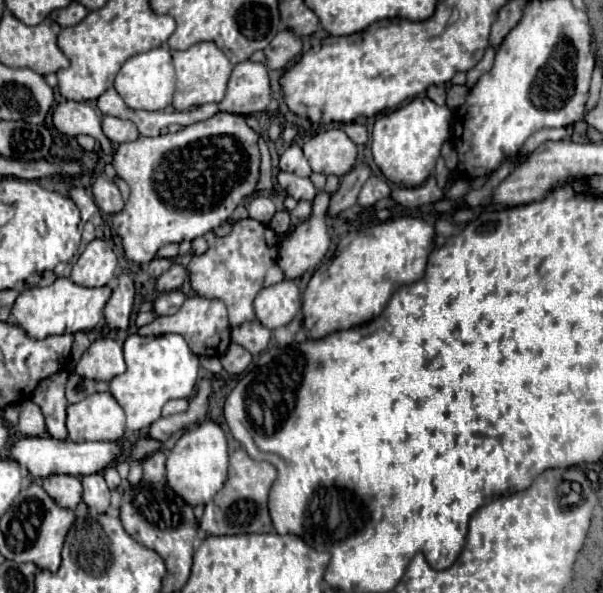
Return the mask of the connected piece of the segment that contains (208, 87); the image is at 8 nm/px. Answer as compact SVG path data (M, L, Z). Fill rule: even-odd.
M210 41L196 43L186 51L172 53L174 67L176 67L176 91L172 107L176 111L190 111L204 103L220 103L226 93L226 83L232 73L232 63L228 57Z

